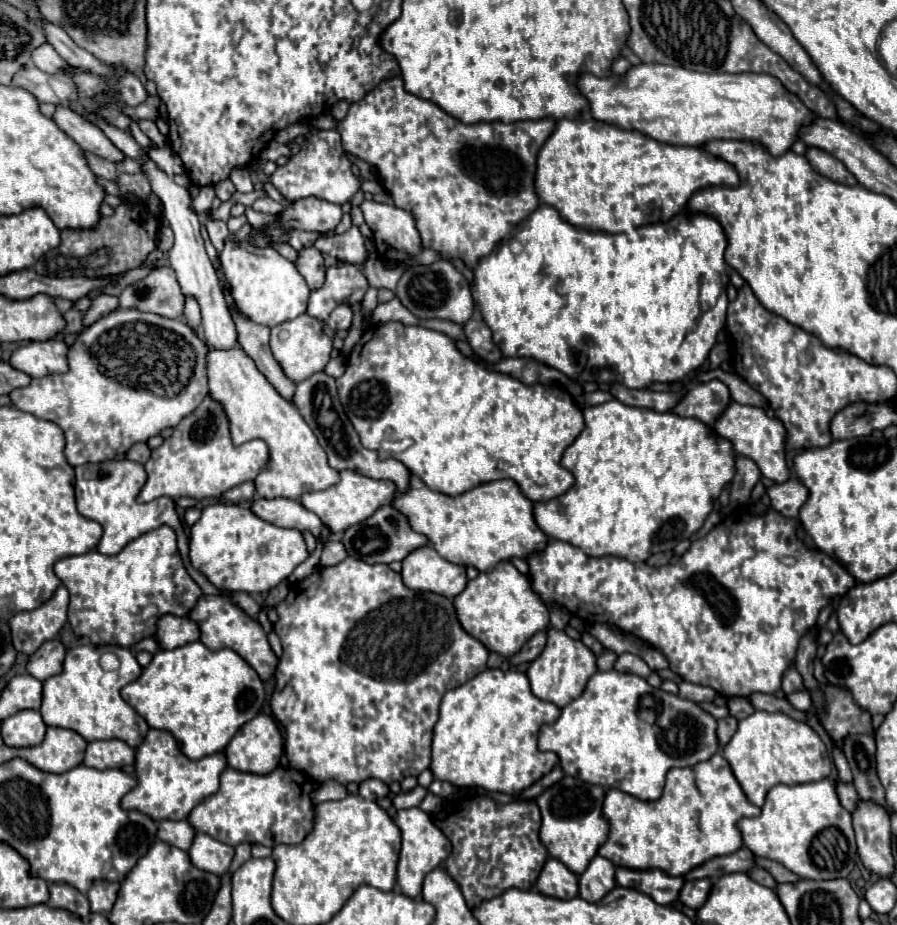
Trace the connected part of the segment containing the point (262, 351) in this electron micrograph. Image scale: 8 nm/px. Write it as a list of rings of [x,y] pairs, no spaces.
[[[237,308],[231,310],[231,314],[233,314],[235,324],[237,324],[239,346],[245,350],[245,354],[249,358],[253,358],[259,372],[273,384],[273,388],[287,402],[293,404],[293,392],[295,392],[297,384],[283,374],[279,362],[271,354],[271,350],[269,350],[269,328],[261,326],[261,324],[255,324],[247,316],[243,316]]]

